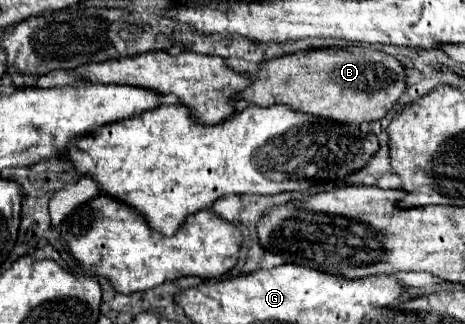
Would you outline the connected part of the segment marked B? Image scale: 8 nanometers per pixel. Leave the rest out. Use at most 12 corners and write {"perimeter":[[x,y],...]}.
{"perimeter":[[370,46],[264,62],[244,100],[342,124],[384,118],[406,68]]}

